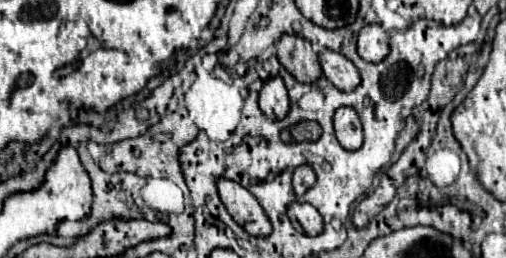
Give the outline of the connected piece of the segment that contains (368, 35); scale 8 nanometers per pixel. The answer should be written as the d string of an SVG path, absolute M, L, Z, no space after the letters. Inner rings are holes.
M376 23L362 27L362 31L358 35L358 53L364 61L380 63L390 53L388 33Z

